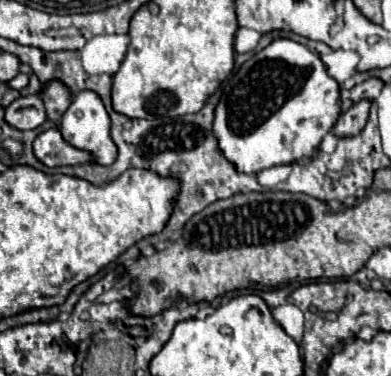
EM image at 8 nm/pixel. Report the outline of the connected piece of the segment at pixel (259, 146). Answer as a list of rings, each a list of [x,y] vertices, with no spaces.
[[[278,38],[244,62],[242,68],[222,84],[214,136],[218,138],[222,154],[238,172],[258,174],[278,164],[310,158],[338,116],[340,86],[328,74],[320,56],[310,52],[304,44]]]

